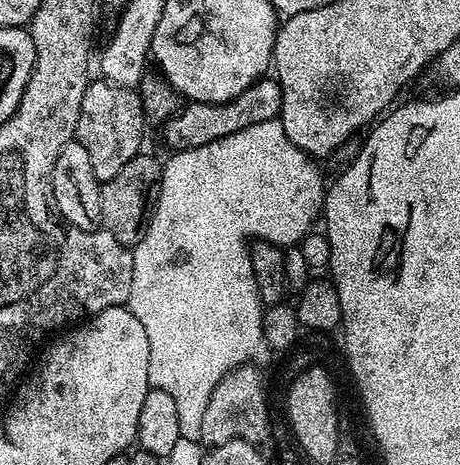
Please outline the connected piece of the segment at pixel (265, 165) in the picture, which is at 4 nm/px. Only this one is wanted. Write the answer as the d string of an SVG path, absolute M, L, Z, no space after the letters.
M279 119L274 121L267 121L266 123L254 123L254 127L246 127L242 131L234 131L234 135L226 135L226 139L218 139L214 143L206 143L202 147L194 147L193 149L182 149L171 154L172 158L169 161L165 160L162 165L162 172L160 174L160 193L156 196L156 208L152 215L152 221L148 224L148 230L144 232L144 237L136 244L132 249L132 262L134 263L134 279L132 280L132 290L128 296L127 308L131 309L132 314L138 319L138 323L142 323L142 327L146 331L146 339L150 339L150 367L148 368L148 383L151 388L158 391L166 391L166 395L170 395L174 399L174 404L178 407L178 431L181 438L185 442L194 441L194 443L200 441L202 435L202 419L206 416L206 403L210 403L210 395L214 391L214 387L219 381L238 365L245 363L255 362L255 357L269 356L270 350L266 342L264 342L264 332L262 331L262 323L264 322L264 310L266 308L265 302L260 299L260 292L258 291L258 283L256 282L256 276L252 270L252 255L250 252L250 242L255 239L256 241L269 241L272 245L278 245L281 247L296 247L299 246L300 240L310 232L313 228L312 225L317 224L318 218L321 216L324 208L324 194L326 192L326 181L320 178L320 169L315 160L309 158L307 153L304 153L298 147L294 147L294 143L290 143L290 139L286 135L286 131L282 127L282 123Z

